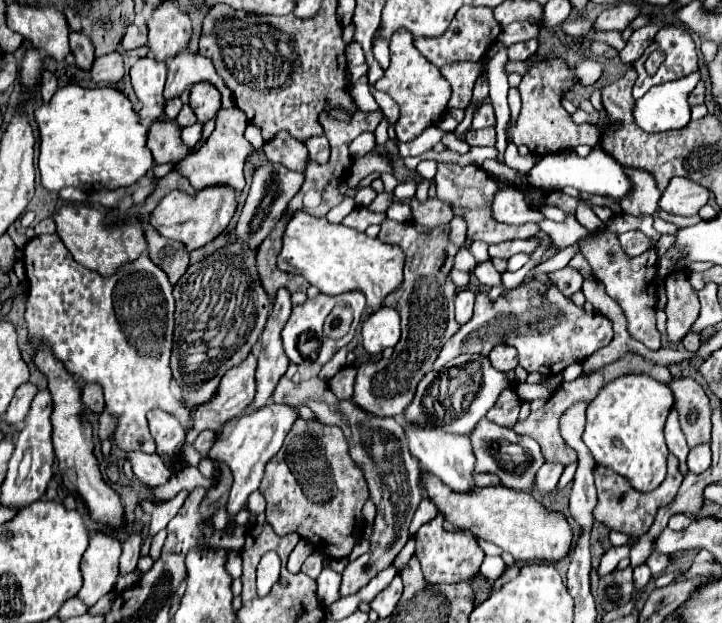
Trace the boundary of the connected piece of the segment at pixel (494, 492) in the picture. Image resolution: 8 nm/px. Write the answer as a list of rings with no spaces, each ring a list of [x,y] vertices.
[[[429,472],[421,474],[421,488],[427,492],[427,498],[439,508],[445,520],[463,530],[469,530],[477,538],[497,544],[515,560],[559,562],[567,556],[571,548],[573,536],[565,516],[545,510],[545,506],[539,500],[529,498],[529,494],[517,494],[517,490],[505,490],[505,486],[475,486],[473,490],[461,494],[445,486],[439,478],[435,478]]]

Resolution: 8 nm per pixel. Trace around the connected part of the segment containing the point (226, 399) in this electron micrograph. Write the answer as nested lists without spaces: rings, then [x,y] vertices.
[[[253,354],[241,366],[231,368],[223,376],[217,396],[195,410],[193,424],[209,424],[207,428],[219,430],[235,416],[241,416],[255,396],[255,368],[257,358]]]

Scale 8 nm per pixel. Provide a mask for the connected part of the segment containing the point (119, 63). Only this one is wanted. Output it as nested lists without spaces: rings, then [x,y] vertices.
[[[111,52],[107,56],[101,56],[91,66],[91,80],[93,82],[105,82],[105,84],[117,84],[123,78],[123,58],[119,52]]]

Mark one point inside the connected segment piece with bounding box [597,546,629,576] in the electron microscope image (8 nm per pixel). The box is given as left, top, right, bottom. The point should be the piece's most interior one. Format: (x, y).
(610, 559)

